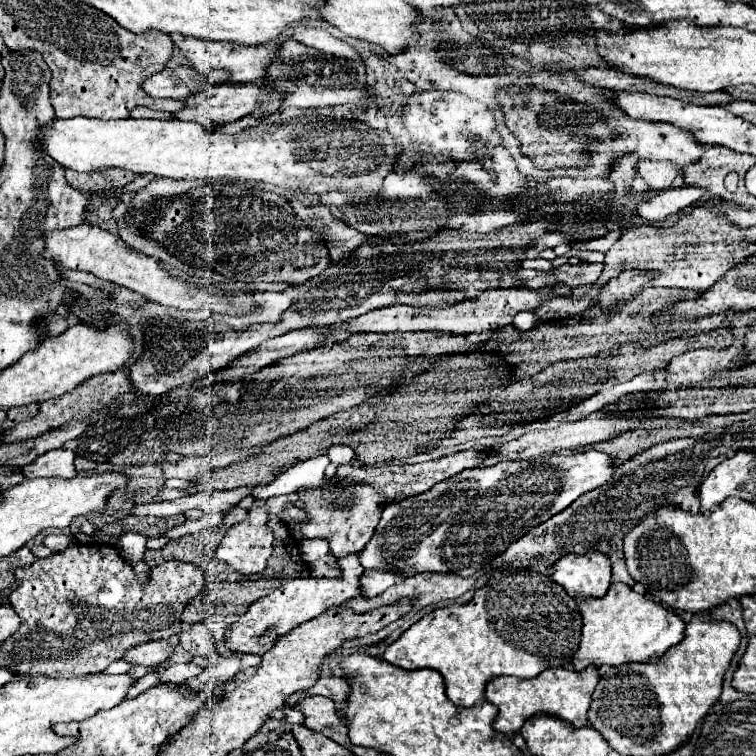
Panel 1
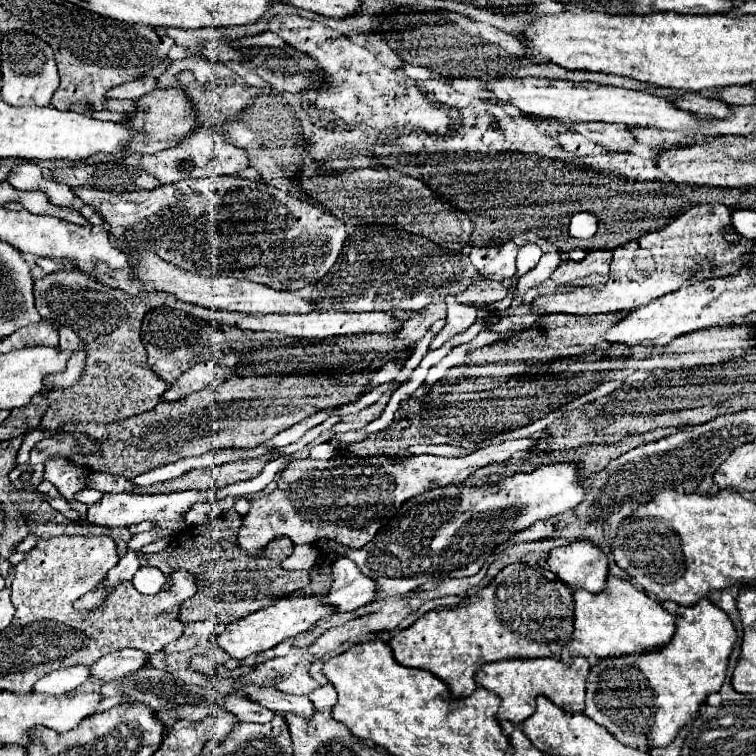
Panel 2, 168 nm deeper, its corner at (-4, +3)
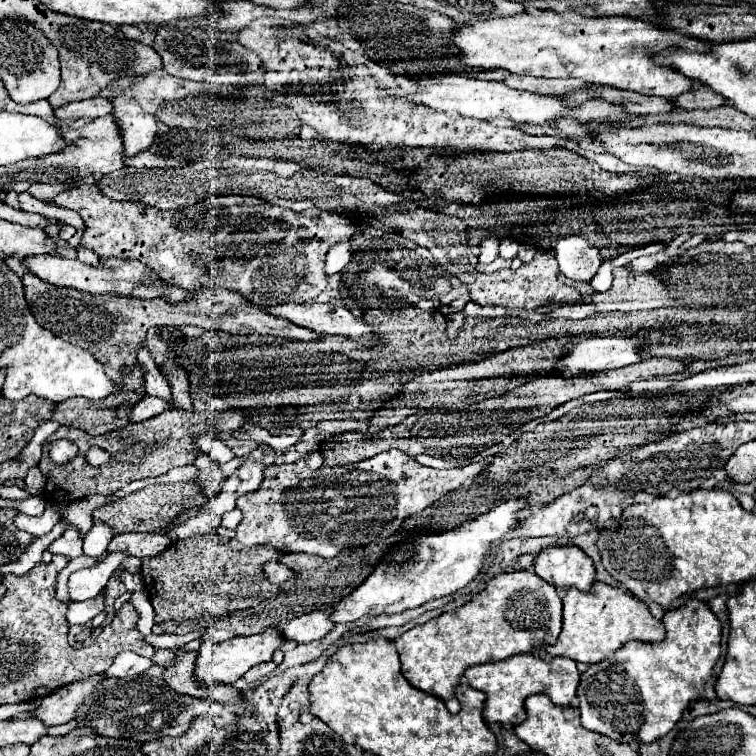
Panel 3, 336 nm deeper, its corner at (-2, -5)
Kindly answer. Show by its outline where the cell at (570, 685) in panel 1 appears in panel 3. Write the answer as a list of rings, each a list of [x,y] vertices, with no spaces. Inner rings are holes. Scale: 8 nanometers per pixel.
[[[526,652],[526,654],[516,654],[510,656],[508,660],[500,662],[486,662],[486,664],[474,664],[464,672],[466,682],[482,690],[486,694],[486,704],[484,704],[484,718],[488,722],[496,722],[504,728],[514,728],[526,718],[524,710],[524,700],[530,694],[548,694],[550,700],[558,706],[566,706],[572,702],[576,696],[576,688],[580,682],[580,670],[576,668],[576,662],[570,658],[550,658],[542,660],[540,656]]]

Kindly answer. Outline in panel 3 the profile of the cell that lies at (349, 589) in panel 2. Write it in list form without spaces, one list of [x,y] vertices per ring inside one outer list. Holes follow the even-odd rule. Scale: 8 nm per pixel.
[[[328,606],[324,610],[310,612],[310,614],[302,614],[294,620],[290,620],[288,624],[282,626],[284,640],[296,642],[296,644],[320,640],[334,628],[334,622],[330,622],[330,612],[332,612],[332,606]]]

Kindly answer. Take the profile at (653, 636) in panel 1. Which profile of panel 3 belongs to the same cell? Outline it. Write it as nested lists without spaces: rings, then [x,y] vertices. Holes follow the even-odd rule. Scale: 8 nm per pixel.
[[[594,582],[588,592],[568,588],[564,594],[564,624],[556,644],[546,644],[536,650],[544,650],[550,656],[566,656],[576,662],[594,664],[616,652],[628,640],[642,642],[660,642],[664,640],[664,624],[652,618],[648,606],[642,600],[636,600],[630,592],[622,588],[608,586],[604,582]]]

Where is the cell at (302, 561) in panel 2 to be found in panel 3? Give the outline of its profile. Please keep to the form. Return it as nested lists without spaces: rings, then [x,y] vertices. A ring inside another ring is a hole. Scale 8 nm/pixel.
[[[276,560],[266,562],[266,564],[262,566],[262,572],[264,572],[264,578],[266,578],[268,582],[274,582],[274,584],[282,584],[282,582],[286,582],[288,578],[294,580],[292,570],[288,570],[286,566],[282,566],[282,564],[276,562]]]

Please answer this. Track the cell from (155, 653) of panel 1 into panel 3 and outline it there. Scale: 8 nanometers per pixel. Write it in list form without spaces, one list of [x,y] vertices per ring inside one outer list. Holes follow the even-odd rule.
[[[94,674],[84,682],[72,682],[66,684],[64,688],[58,688],[56,692],[50,692],[48,696],[42,698],[42,704],[34,710],[34,718],[44,722],[46,726],[56,726],[56,724],[66,724],[72,720],[74,712],[80,708],[84,698],[104,680],[102,674]]]

